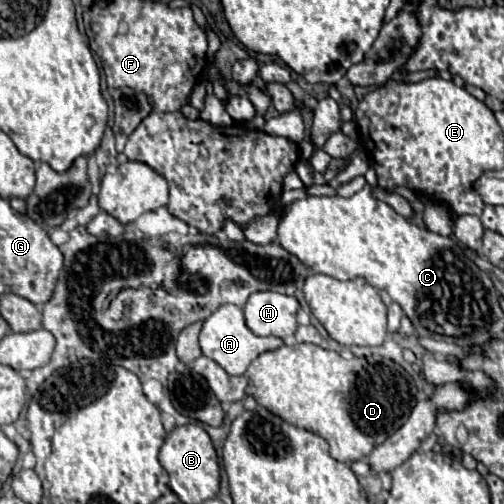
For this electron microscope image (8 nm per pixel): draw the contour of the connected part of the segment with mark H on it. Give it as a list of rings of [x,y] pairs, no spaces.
[[[274,291],[252,293],[244,307],[246,325],[254,335],[272,335],[280,339],[294,335],[296,311],[298,301],[294,297]]]

